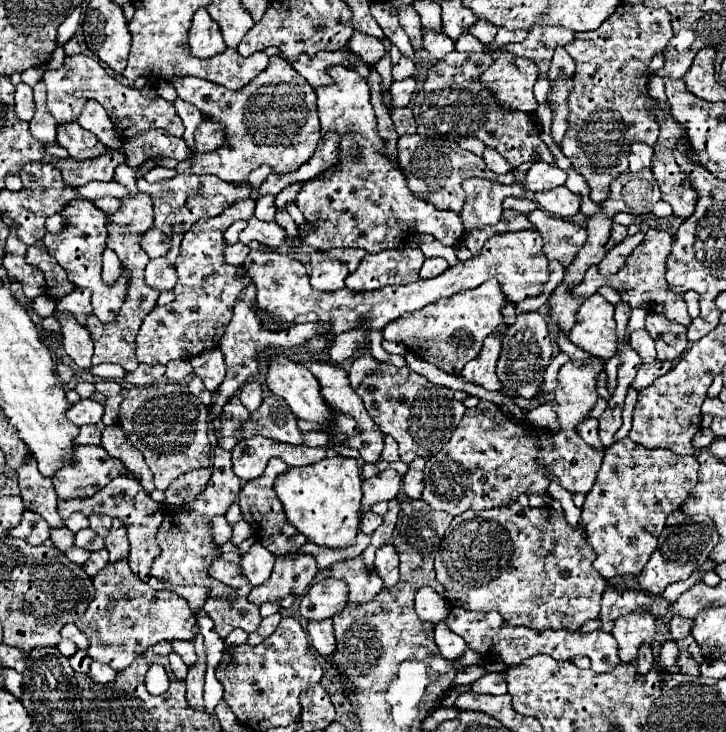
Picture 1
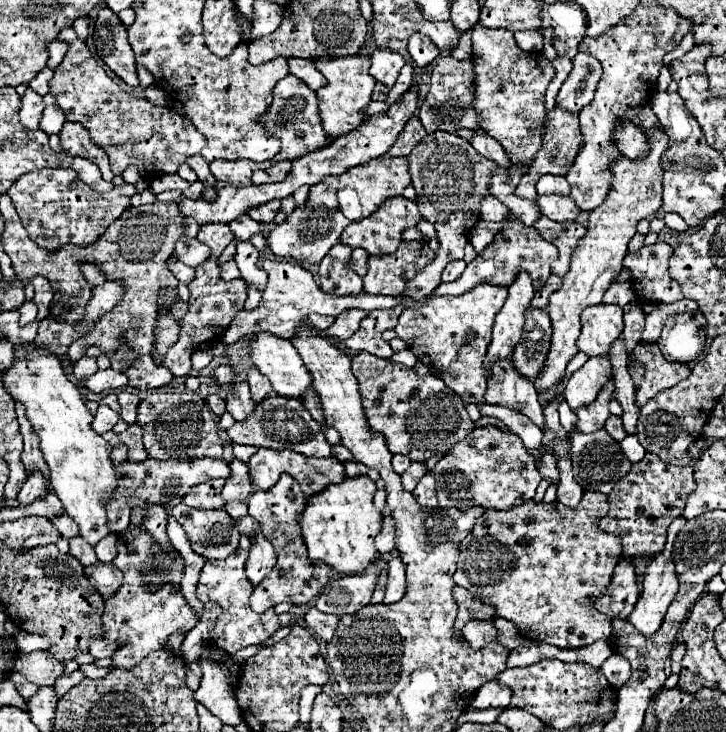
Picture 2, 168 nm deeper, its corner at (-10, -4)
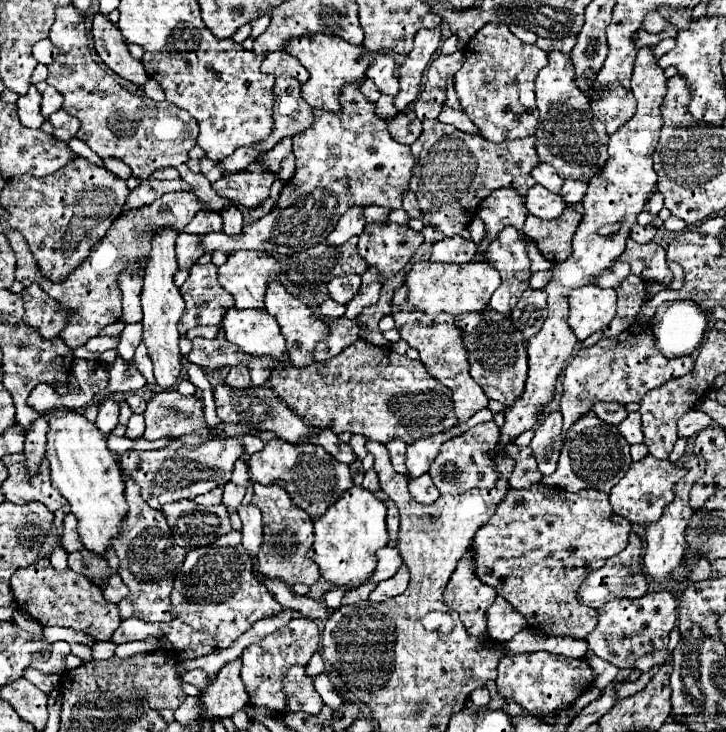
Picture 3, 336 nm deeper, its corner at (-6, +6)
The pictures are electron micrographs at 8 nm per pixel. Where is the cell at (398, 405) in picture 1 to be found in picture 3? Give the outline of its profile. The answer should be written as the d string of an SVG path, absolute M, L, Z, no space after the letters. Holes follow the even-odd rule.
M358 340L332 360L314 362L310 368L300 370L290 364L282 372L272 372L270 388L306 424L330 428L336 434L362 434L382 444L394 438L414 444L418 438L458 424L450 390L434 380L420 360L410 360L388 346L380 348L366 340Z

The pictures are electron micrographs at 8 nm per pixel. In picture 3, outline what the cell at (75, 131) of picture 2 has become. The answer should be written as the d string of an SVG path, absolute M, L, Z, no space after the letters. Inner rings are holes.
M64 110L54 112L54 116L50 116L48 120L50 120L52 126L54 126L54 132L52 132L52 134L54 134L58 140L64 140L64 142L72 140L72 138L76 136L78 128L80 128L80 122L78 122L74 116L66 114Z

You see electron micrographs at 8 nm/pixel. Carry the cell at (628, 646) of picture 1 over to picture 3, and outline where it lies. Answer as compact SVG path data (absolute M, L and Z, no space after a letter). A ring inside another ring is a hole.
M690 456L684 464L684 468L688 470L686 476L682 480L678 480L674 484L674 496L676 500L672 500L670 506L666 506L664 516L660 516L658 522L654 524L646 524L646 556L644 556L644 570L648 576L652 576L652 580L656 584L666 584L670 580L670 572L682 564L682 556L686 550L686 540L684 540L684 532L686 532L686 524L690 520L690 514L694 514L694 510L690 508L690 488L698 482L698 478L702 476L702 472L706 470L706 464L702 460L702 456Z

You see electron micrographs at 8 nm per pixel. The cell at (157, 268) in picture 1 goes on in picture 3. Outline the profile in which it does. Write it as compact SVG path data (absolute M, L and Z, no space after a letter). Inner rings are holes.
M180 232L176 240L176 258L182 270L188 270L202 254L206 254L206 250L202 248L202 244L198 244L198 240L202 240L202 236Z

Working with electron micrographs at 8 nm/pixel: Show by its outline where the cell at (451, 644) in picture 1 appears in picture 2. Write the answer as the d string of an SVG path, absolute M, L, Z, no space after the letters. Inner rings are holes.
M454 588L454 600L458 604L458 616L454 622L456 637L462 641L461 628L472 618L494 618L494 606L484 606L482 602L476 602L474 594L462 588Z

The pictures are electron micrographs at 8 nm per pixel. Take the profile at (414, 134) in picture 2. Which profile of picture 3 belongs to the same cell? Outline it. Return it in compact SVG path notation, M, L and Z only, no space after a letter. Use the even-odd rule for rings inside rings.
M412 110L400 112L396 118L392 118L388 122L388 132L394 140L398 140L400 144L412 144L420 138L422 134L422 122L414 116Z

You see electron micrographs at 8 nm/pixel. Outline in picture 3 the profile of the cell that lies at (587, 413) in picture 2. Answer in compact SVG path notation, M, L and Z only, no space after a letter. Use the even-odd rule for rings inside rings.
M636 322L620 336L600 338L590 348L580 348L578 354L570 360L564 370L564 392L560 402L560 412L564 416L562 434L570 430L570 426L586 414L596 402L640 402L646 392L660 388L668 380L680 378L694 368L692 356L682 358L666 358L656 346L650 324Z

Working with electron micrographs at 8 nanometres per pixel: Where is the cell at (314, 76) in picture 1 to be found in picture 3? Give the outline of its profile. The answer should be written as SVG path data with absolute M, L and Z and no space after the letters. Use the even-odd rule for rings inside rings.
M280 50L280 52L272 52L264 58L262 62L262 72L272 74L272 76L280 76L280 74L288 74L292 78L296 78L298 82L306 82L308 80L308 72L306 68L302 68L302 64L290 56L288 52Z

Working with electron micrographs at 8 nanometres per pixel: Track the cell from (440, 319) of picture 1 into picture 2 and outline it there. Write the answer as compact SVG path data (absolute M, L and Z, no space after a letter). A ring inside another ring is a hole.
M478 286L462 296L440 296L408 318L408 310L402 310L396 334L402 338L416 358L430 368L430 372L444 380L444 384L462 396L466 402L482 402L486 392L486 376L482 372L482 360L490 344L490 330L494 326L494 314L506 302L506 288L502 286Z

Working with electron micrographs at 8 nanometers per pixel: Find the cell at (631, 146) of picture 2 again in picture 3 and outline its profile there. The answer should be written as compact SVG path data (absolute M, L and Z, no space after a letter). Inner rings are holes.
M576 76L576 86L588 96L592 112L606 126L606 132L614 134L624 122L628 122L634 116L636 112L634 94L622 88L620 84L610 84L610 88L602 88L600 94L594 94L594 80L596 76L592 76L590 82L582 84L582 80L578 80Z

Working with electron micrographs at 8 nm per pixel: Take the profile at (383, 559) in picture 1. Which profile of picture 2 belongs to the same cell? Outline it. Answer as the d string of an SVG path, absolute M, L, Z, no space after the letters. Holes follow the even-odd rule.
M398 556L388 560L388 584L386 584L386 598L384 602L398 602L406 592L406 572L404 564Z

